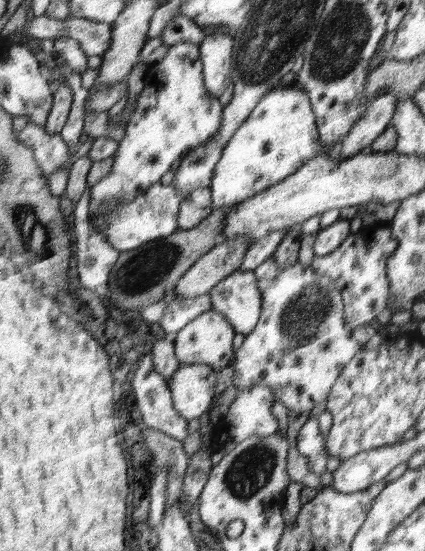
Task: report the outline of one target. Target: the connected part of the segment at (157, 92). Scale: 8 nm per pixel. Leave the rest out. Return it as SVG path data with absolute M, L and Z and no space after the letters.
M169 41L168 53L162 61L148 65L144 89L140 93L135 110L125 126L126 135L113 153L108 176L90 187L89 223L98 231L97 221L102 208L110 200L132 202L149 189L170 169L172 161L178 161L198 146L209 143L217 135L224 117L224 105L218 102L205 87L204 65L200 47L191 41Z

